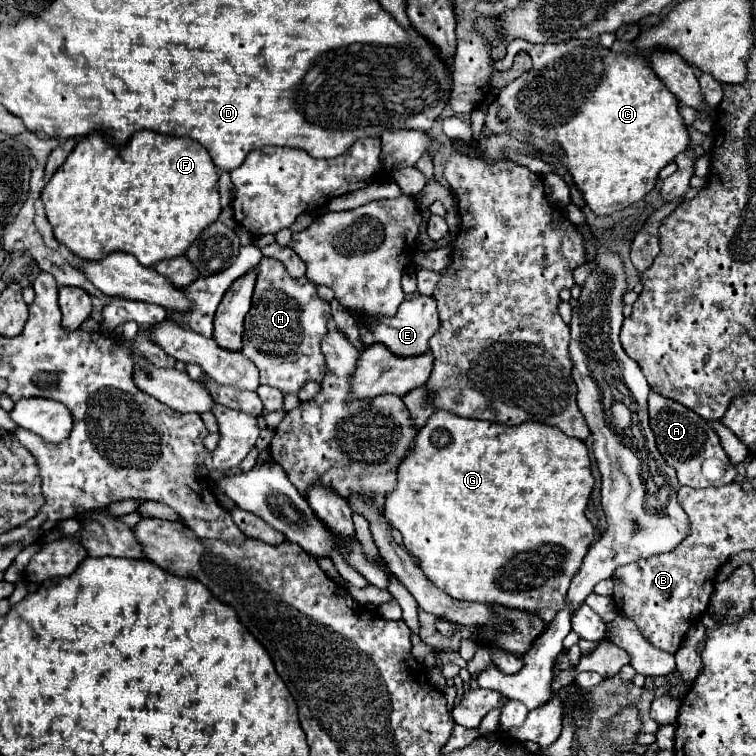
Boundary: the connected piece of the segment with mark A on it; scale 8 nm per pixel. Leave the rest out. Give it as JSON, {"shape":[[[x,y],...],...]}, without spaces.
{"shape":[[[654,390],[650,392],[648,404],[650,404],[650,428],[656,436],[656,446],[666,464],[676,470],[678,482],[682,486],[708,488],[734,482],[738,472],[730,464],[724,448],[720,446],[718,434],[712,430],[712,424],[708,420],[702,420],[696,412],[690,412],[688,408],[674,400],[656,396]]]}

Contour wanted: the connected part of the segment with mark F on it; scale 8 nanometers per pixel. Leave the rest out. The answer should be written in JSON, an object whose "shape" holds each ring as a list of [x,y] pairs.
{"shape":[[[98,132],[86,136],[54,172],[40,196],[54,238],[74,256],[88,262],[102,260],[112,252],[132,254],[142,266],[154,266],[160,260],[182,256],[196,236],[216,222],[220,214],[220,176],[210,154],[204,150],[190,138],[172,138],[158,132],[138,132],[126,148],[110,148]]]}

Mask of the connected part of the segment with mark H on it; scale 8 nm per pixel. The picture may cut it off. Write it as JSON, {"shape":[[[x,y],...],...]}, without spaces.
{"shape":[[[262,258],[258,264],[256,288],[252,296],[252,308],[246,314],[244,322],[244,346],[242,354],[252,360],[260,370],[260,384],[268,384],[278,388],[280,392],[298,392],[304,382],[314,380],[320,382],[324,376],[324,358],[320,350],[322,336],[328,332],[326,322],[330,320],[330,304],[316,294],[316,284],[306,276],[294,280],[278,260]]]}

